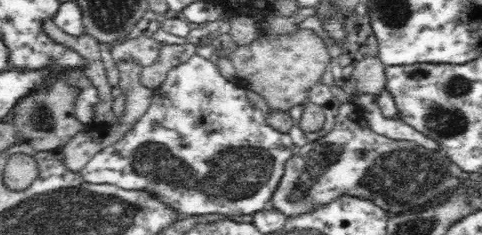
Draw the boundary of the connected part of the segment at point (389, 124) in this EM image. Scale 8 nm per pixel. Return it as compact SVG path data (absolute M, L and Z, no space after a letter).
M359 93L355 99L355 103L367 119L372 132L387 139L415 142L430 151L441 150L434 140L415 131L412 126L404 123L399 115L394 118L386 118L381 107L377 104L377 99L378 97L373 97L373 95L367 93Z

